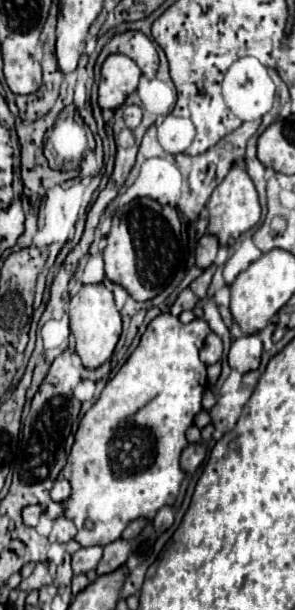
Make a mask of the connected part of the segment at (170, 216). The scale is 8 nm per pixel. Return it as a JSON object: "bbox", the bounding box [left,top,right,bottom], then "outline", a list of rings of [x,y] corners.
{"bbox":[104,197,192,301],"outline":[[[142,197],[124,205],[112,219],[108,245],[104,249],[106,277],[122,285],[132,299],[148,301],[162,293],[178,271],[192,267],[190,251],[180,247],[180,217],[174,207],[160,205],[154,199]]]}

